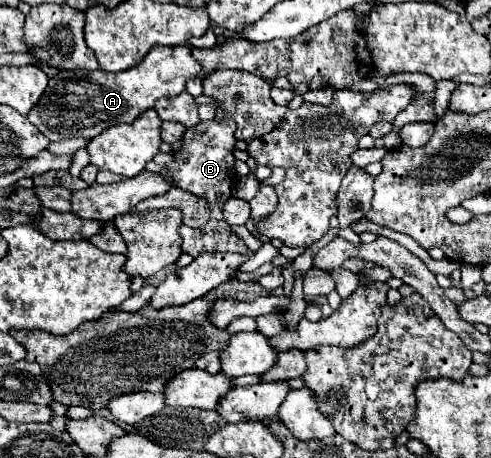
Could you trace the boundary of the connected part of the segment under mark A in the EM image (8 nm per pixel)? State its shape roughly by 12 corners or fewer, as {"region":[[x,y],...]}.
{"region":[[155,45],[123,73],[59,71],[27,119],[93,139],[183,93],[201,65]]}

